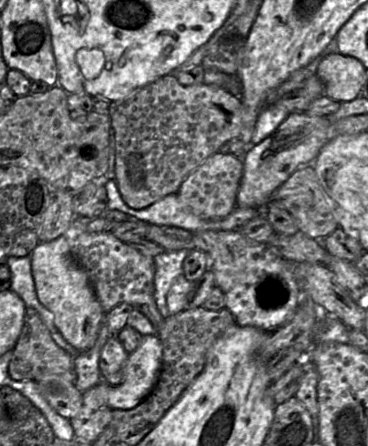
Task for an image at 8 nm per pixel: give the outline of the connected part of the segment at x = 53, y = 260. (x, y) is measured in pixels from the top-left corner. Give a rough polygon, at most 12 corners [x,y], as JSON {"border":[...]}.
{"border":[[66,238],[30,254],[39,301],[80,352],[105,312]]}

